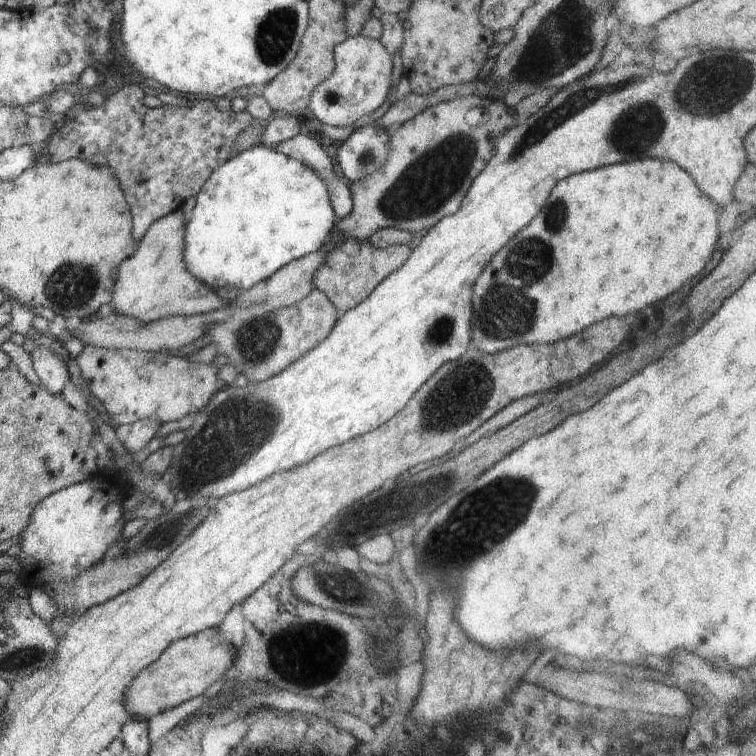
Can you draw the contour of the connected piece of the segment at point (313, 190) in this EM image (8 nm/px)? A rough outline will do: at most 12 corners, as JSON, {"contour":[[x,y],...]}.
{"contour":[[254,145],[213,170],[186,268],[243,291],[338,221],[312,167]]}

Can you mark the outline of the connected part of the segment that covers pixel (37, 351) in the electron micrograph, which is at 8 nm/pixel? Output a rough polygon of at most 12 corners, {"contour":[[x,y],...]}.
{"contour":[[52,349],[31,352],[33,369],[51,393],[62,394],[70,364]]}

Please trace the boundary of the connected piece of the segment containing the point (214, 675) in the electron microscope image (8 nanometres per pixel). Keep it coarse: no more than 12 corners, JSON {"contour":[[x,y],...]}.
{"contour":[[212,627],[172,642],[125,695],[147,720],[205,693],[233,664]]}

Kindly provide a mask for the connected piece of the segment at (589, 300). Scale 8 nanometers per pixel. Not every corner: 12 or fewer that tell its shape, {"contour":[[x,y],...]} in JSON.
{"contour":[[658,158],[572,174],[471,292],[488,355],[700,274],[720,210]]}

